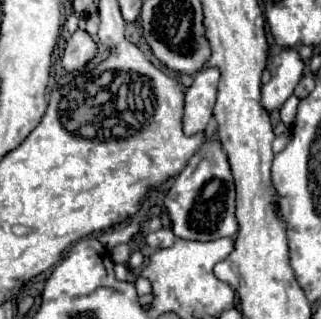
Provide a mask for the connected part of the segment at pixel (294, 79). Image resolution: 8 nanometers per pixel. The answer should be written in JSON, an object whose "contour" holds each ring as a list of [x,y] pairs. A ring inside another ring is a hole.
{"contour":[[[283,49],[279,55],[275,55],[269,63],[271,81],[263,87],[263,107],[267,111],[279,109],[287,97],[293,95],[293,89],[297,87],[299,79],[303,77],[303,59],[299,57],[297,49]]]}

